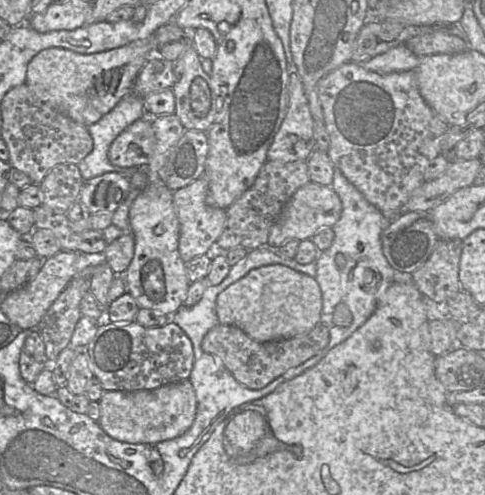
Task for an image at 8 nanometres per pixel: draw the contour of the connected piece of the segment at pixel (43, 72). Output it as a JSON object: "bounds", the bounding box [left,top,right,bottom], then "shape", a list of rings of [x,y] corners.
{"bounds":[25,33,156,127],"shape":[[[154,33],[125,46],[93,54],[51,47],[28,63],[25,85],[43,103],[88,127],[111,111],[129,92],[143,66],[156,54]]]}

